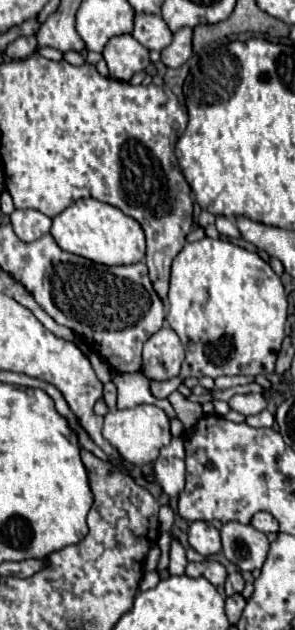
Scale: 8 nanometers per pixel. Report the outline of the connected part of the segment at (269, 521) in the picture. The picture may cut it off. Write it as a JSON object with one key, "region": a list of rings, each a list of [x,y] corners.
{"region":[[[257,512],[253,518],[251,518],[251,524],[259,530],[259,532],[279,532],[279,524],[275,522],[275,518],[269,514],[269,512]]]}

